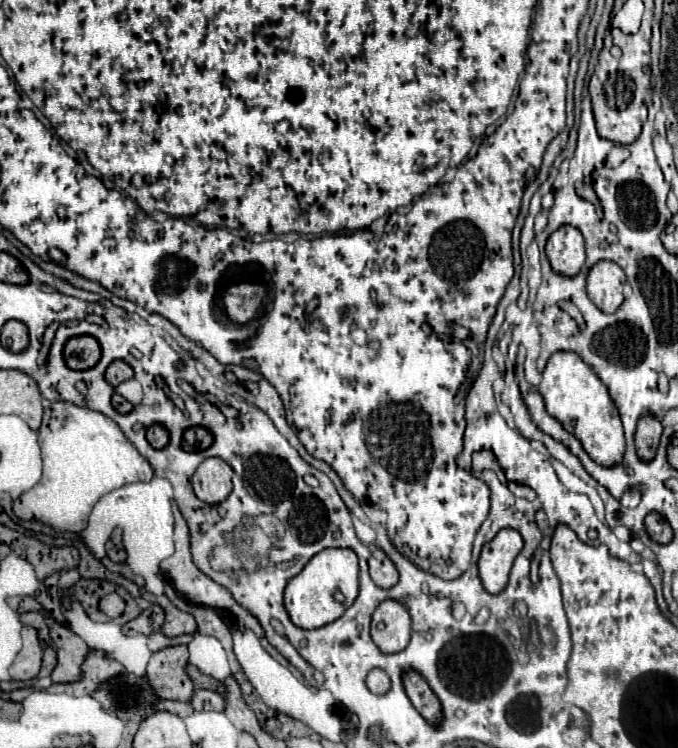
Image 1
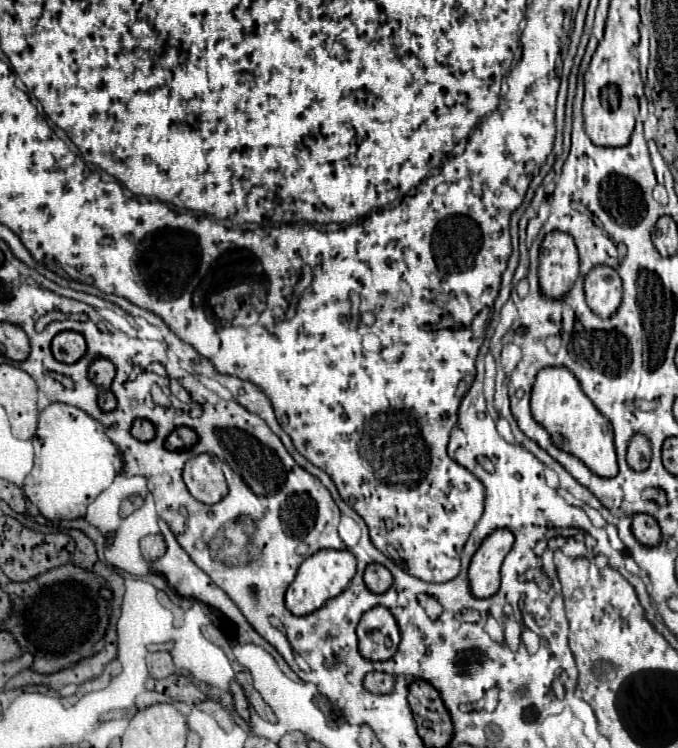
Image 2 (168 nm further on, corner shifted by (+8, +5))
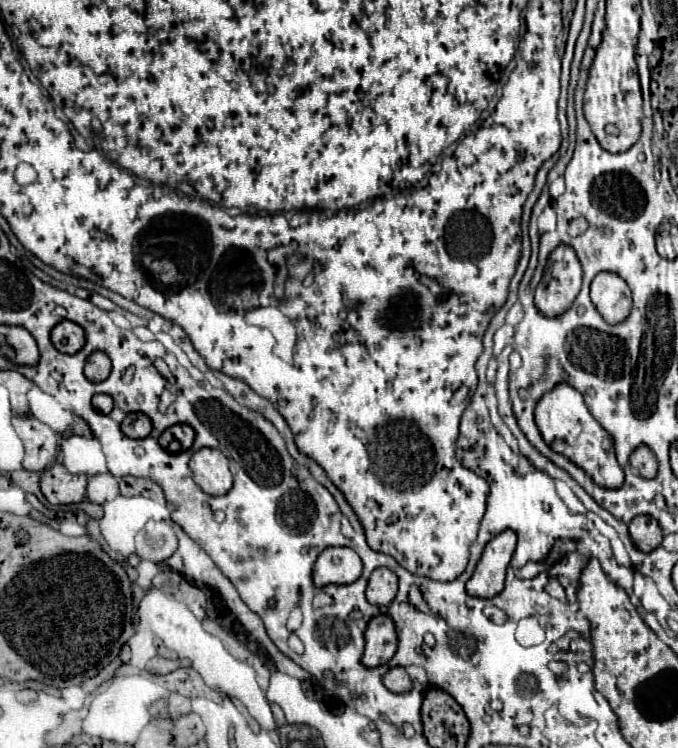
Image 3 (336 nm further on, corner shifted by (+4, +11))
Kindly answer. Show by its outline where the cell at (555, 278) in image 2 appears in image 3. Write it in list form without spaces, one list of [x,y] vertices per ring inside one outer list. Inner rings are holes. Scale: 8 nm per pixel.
[[[557,247],[547,261],[541,283],[535,289],[535,307],[545,317],[563,315],[581,289],[581,263],[571,247]]]

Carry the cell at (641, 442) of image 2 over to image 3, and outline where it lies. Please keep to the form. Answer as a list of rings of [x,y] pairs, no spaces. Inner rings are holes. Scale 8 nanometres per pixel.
[[[645,445],[637,447],[629,461],[639,471],[641,477],[653,479],[657,475],[657,459],[655,459],[655,455],[653,455],[653,451],[649,447],[645,447]]]

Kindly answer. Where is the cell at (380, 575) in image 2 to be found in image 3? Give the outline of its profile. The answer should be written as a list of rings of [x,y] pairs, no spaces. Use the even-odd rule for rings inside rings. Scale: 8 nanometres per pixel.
[[[385,567],[375,569],[367,585],[367,601],[377,607],[389,607],[397,595],[397,575]]]

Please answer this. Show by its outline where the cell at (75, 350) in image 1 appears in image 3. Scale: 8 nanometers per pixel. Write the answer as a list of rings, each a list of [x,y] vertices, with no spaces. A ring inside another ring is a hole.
[[[63,319],[63,321],[59,321],[53,327],[51,341],[53,341],[57,351],[73,355],[73,353],[77,353],[85,345],[85,333],[83,333],[83,329],[77,323]]]

